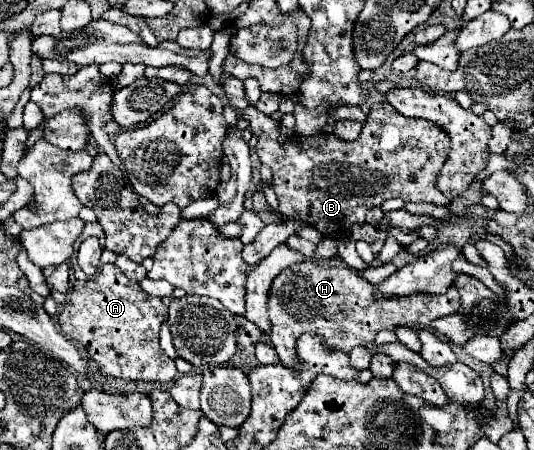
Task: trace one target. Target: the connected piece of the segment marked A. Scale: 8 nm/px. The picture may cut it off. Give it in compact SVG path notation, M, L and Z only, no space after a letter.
M104 264L94 280L76 280L74 286L66 294L66 304L60 312L60 328L66 338L84 346L88 350L88 358L94 360L102 374L122 380L144 380L144 382L172 382L176 376L174 362L162 352L158 344L160 326L168 318L168 306L162 304L160 298L148 296L138 282L128 280L116 264Z

